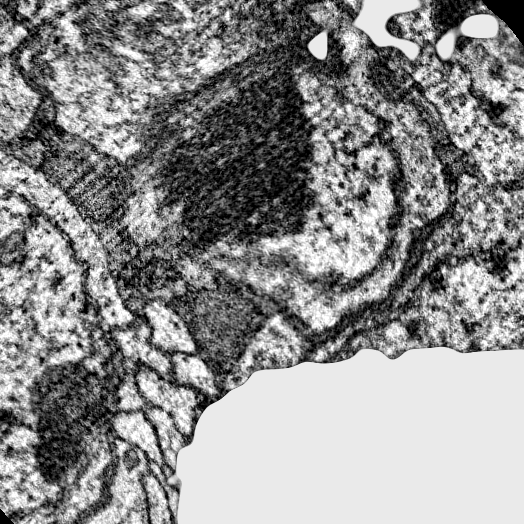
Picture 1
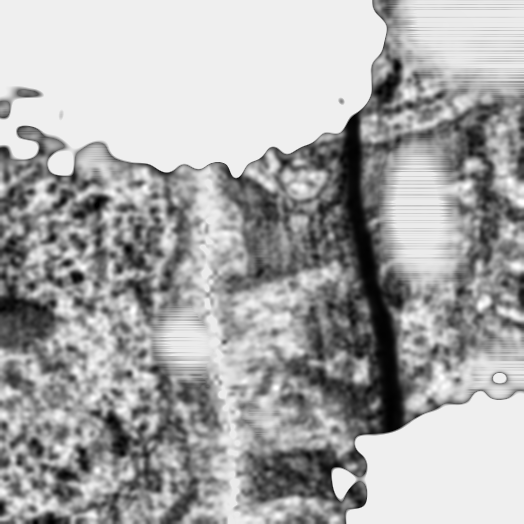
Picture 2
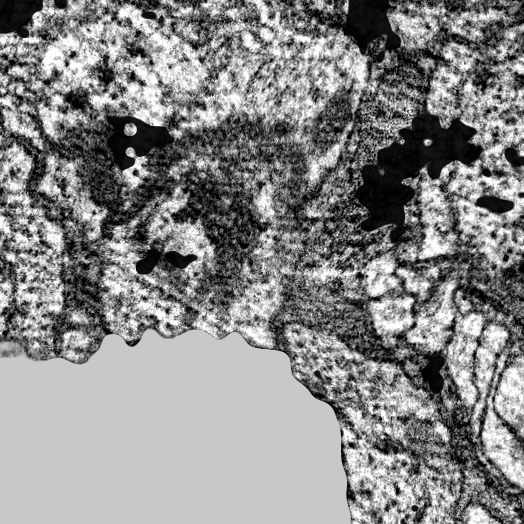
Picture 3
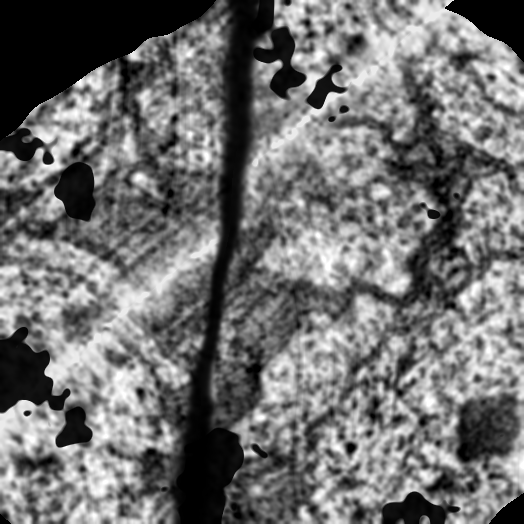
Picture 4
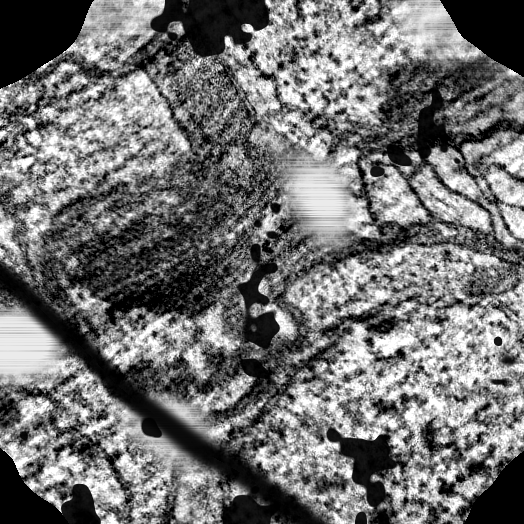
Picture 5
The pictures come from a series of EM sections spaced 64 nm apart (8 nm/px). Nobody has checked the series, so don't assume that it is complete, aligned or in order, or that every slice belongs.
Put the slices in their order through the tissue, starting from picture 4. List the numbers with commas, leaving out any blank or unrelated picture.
4, 2, 3, 5, 1

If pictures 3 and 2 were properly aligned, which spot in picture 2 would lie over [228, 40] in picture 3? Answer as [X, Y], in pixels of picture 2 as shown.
[482, 350]

